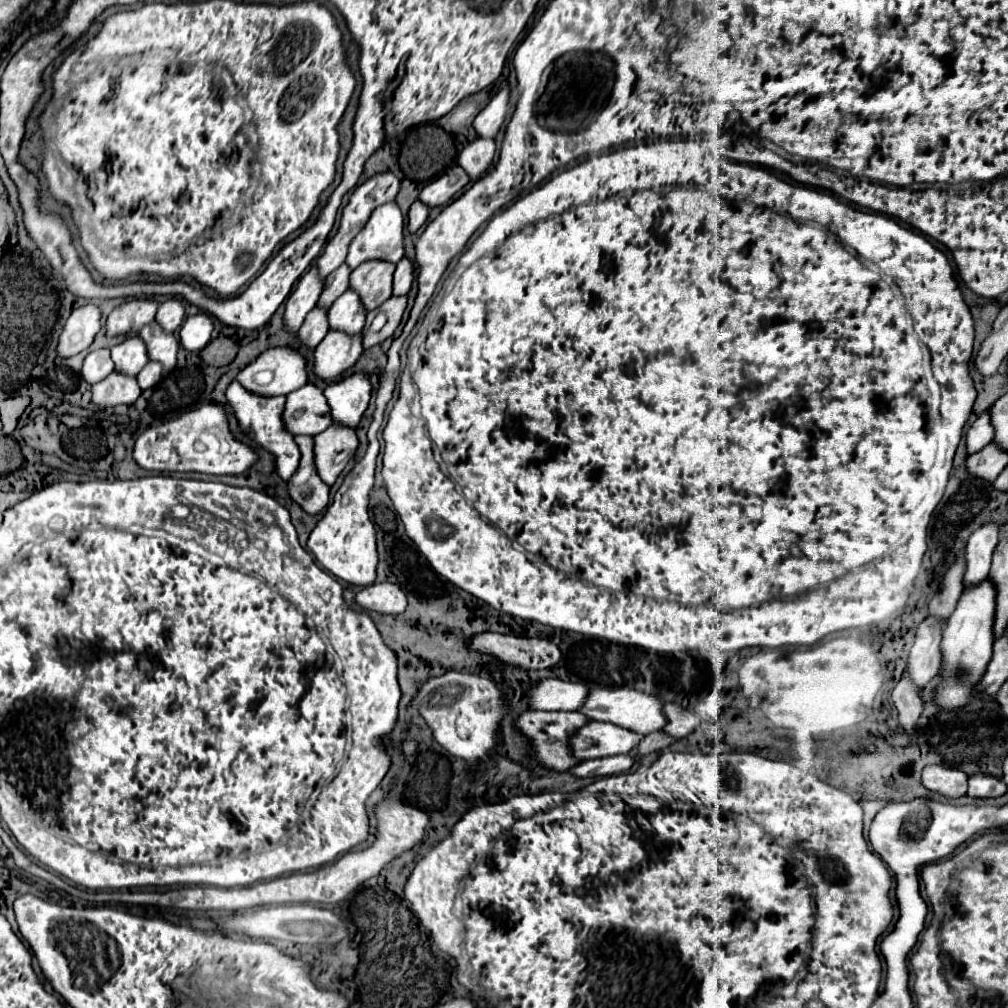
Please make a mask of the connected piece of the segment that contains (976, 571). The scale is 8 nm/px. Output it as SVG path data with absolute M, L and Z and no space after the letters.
M984 525L984 529L976 529L966 545L966 567L964 567L964 587L980 585L988 577L992 551L998 543L998 529L992 525Z

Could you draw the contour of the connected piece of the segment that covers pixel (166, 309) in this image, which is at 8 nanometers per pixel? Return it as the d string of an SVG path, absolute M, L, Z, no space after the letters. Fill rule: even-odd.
M164 301L158 307L156 313L156 323L166 331L166 333L176 333L182 325L184 319L184 305L180 301Z

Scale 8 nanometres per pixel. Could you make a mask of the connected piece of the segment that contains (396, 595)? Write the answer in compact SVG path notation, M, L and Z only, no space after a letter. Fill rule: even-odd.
M374 583L364 587L354 597L356 605L364 611L376 611L382 615L398 615L406 609L406 595L394 583Z

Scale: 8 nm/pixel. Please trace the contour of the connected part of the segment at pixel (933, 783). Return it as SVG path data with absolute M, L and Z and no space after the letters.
M928 765L922 771L922 785L948 799L958 799L966 795L968 775L962 773L960 769L952 769L944 765Z

